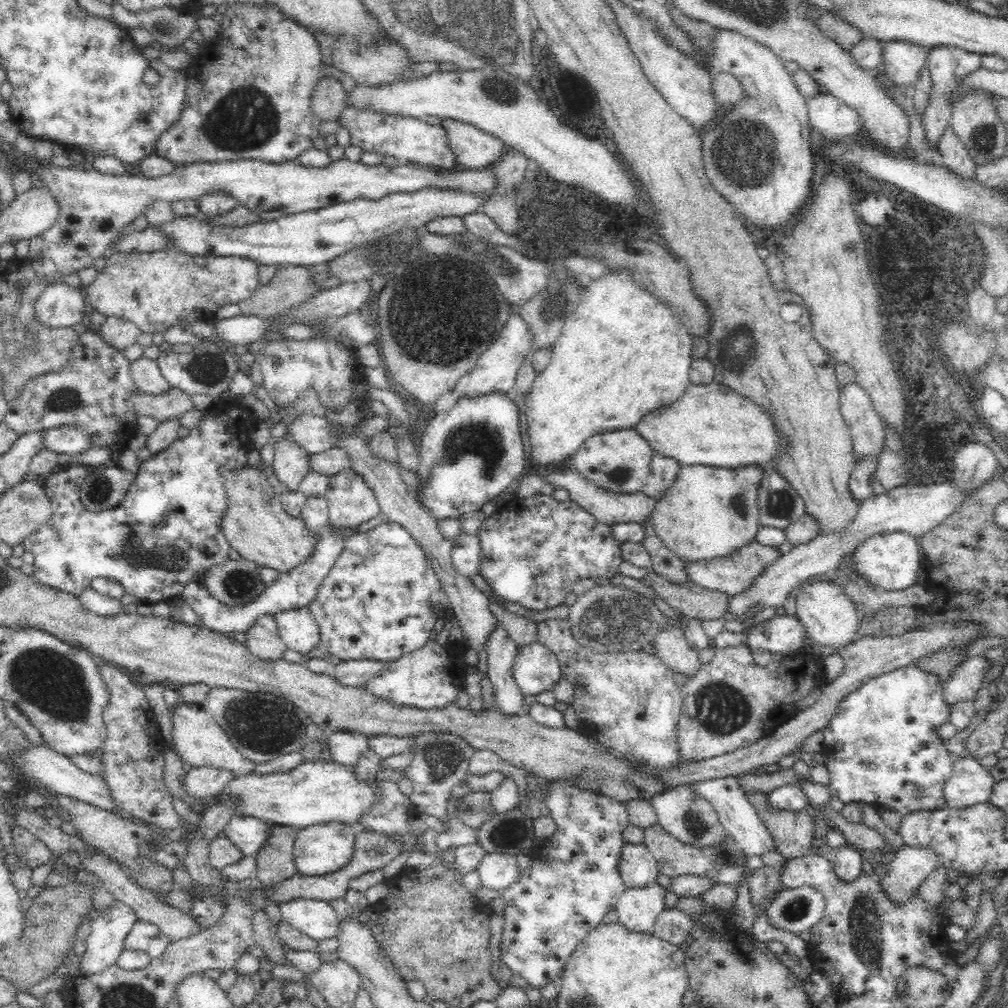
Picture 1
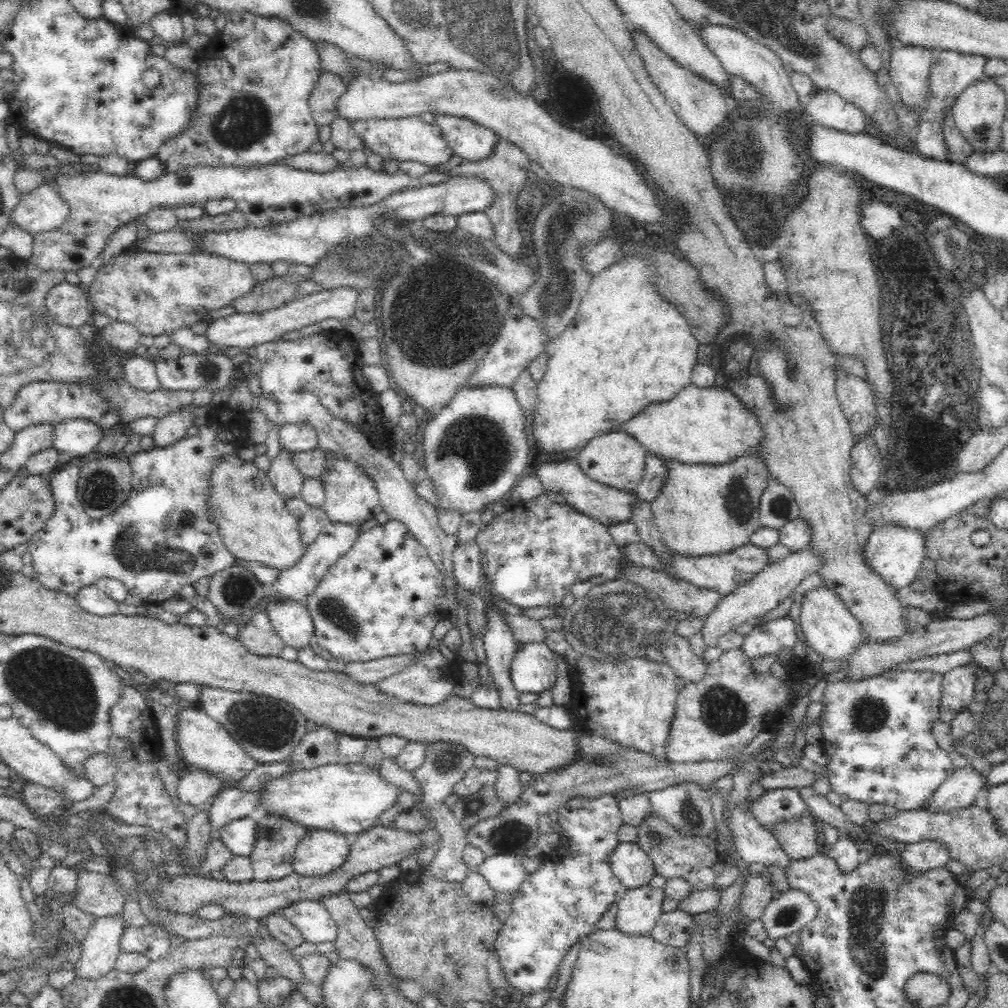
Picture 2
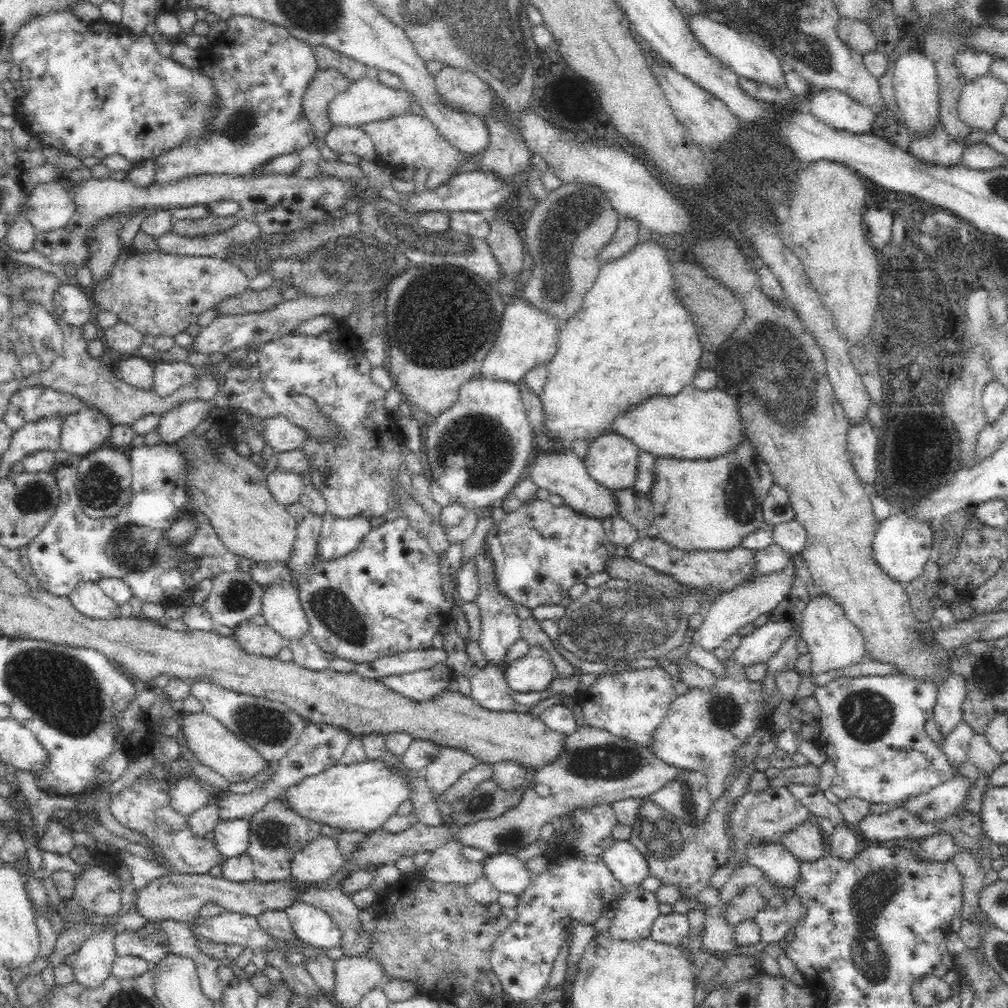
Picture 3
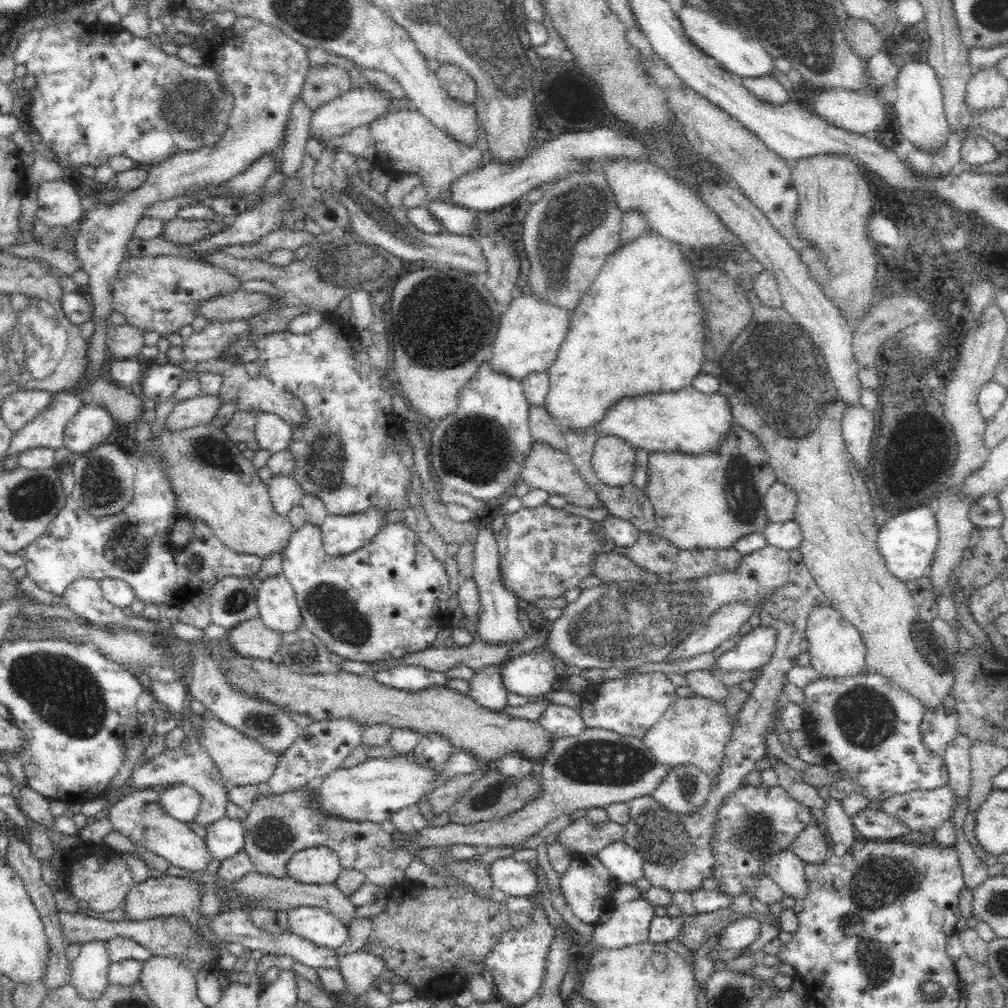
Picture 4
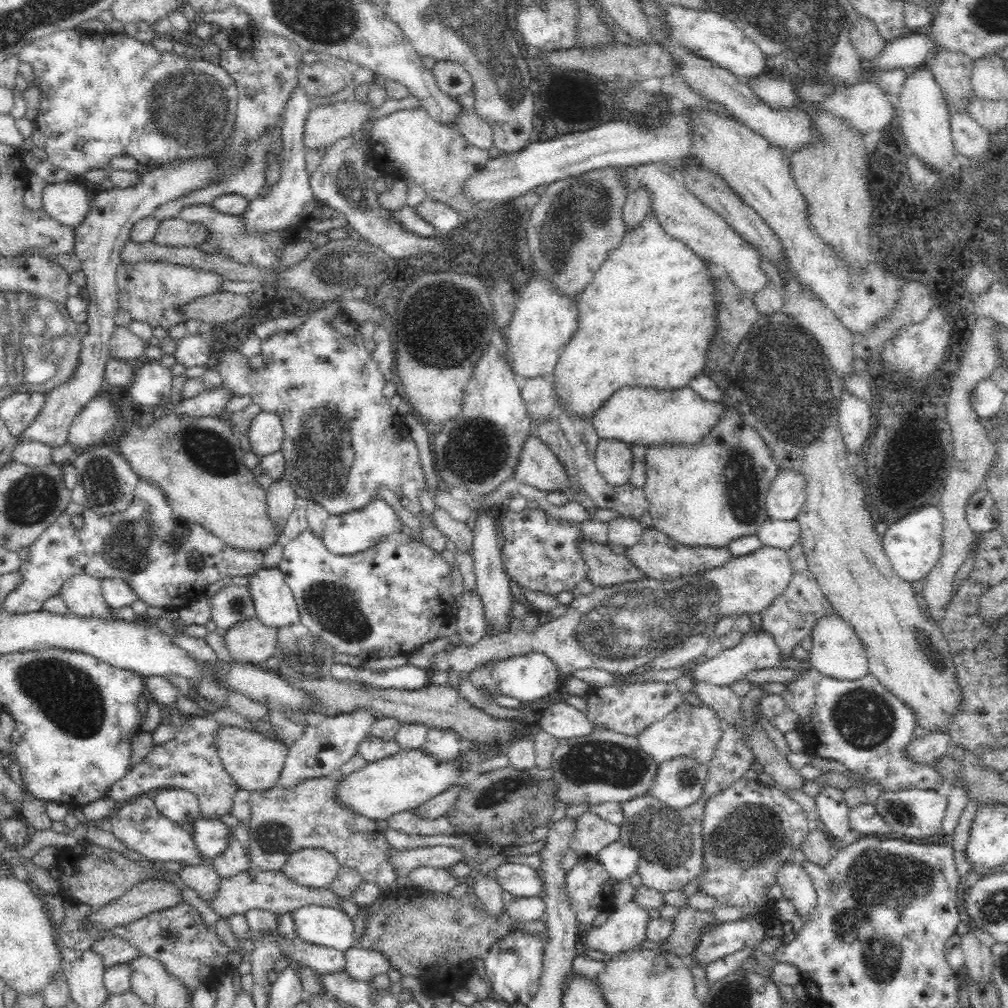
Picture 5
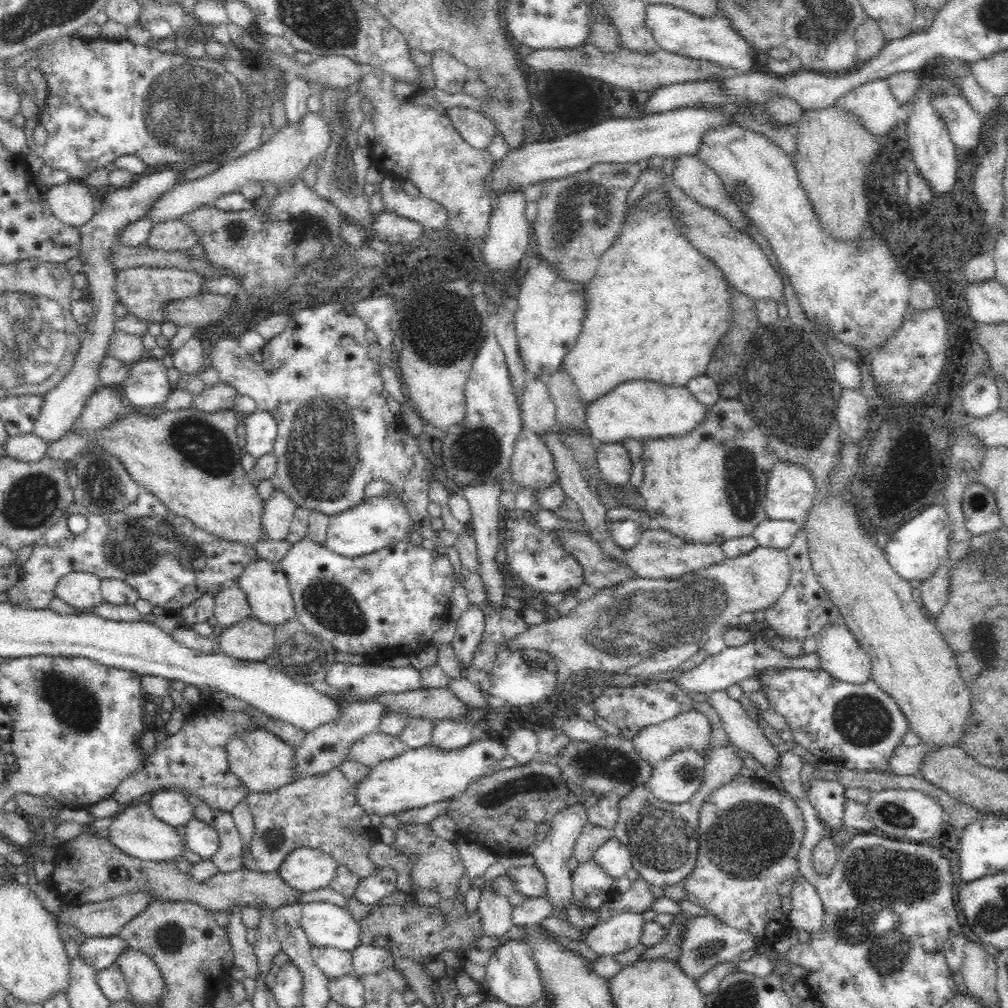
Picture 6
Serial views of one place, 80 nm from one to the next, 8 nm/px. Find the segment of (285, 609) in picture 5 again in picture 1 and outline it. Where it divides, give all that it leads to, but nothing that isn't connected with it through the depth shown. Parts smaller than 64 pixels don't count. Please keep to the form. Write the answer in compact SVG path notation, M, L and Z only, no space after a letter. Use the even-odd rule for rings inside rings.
M308 606L288 608L273 615L278 634L287 648L307 655L320 644L320 633Z

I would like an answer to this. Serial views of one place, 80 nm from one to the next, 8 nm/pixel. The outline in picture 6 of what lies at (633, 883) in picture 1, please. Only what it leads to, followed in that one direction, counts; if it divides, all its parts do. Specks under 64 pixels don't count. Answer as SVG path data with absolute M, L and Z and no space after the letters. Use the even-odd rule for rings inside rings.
M608 838L594 854L593 861L613 879L622 878L633 868L631 853L616 838Z

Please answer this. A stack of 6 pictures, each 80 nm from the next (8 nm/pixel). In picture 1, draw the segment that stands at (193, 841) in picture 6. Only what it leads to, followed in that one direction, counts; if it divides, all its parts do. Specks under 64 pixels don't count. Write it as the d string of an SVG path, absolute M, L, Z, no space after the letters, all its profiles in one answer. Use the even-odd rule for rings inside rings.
M238 815L222 831L242 856L253 856L268 841L268 830L269 826L258 818Z

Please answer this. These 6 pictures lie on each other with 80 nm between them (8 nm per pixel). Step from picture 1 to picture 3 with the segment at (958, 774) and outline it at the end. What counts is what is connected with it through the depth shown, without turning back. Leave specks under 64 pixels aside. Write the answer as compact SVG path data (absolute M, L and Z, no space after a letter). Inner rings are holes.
M952 777L950 780L939 784L938 786L924 792L924 794L916 794L916 796L910 796L906 800L902 800L898 806L900 809L920 818L920 821L927 822L927 824L942 824L944 820L954 815L958 804L962 804L968 796L968 790L970 790L970 782L966 777Z

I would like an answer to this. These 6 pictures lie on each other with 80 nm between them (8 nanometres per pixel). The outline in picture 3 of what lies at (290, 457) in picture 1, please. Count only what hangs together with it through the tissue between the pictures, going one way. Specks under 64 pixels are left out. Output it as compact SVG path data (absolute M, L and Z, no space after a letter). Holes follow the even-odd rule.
M276 467L267 477L267 486L276 503L288 508L291 504L299 502L306 481L295 472L282 471Z

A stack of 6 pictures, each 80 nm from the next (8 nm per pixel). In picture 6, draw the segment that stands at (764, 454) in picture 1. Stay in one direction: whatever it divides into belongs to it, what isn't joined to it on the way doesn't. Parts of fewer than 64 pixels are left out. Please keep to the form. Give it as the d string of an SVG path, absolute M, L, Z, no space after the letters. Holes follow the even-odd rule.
M632 380L616 386L585 406L586 426L590 437L601 443L621 443L626 438L642 441L688 434L705 420L709 412L686 387L660 385L650 380Z

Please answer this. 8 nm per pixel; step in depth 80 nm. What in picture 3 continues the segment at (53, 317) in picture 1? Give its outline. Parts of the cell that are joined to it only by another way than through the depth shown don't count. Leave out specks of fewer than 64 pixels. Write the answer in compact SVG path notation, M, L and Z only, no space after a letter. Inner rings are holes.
M60 285L53 296L57 318L74 327L94 319L96 312L89 291L75 285Z

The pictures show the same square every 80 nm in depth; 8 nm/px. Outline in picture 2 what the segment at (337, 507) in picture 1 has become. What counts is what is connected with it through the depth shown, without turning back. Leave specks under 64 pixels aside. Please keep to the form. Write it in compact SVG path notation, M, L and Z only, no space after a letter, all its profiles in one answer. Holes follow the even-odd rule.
M333 450L324 451L330 466L322 470L319 480L325 491L325 503L323 508L329 520L343 522L344 524L364 524L367 520L377 517L383 511L378 489L374 481L366 475L365 470L353 460L349 460L343 452Z

